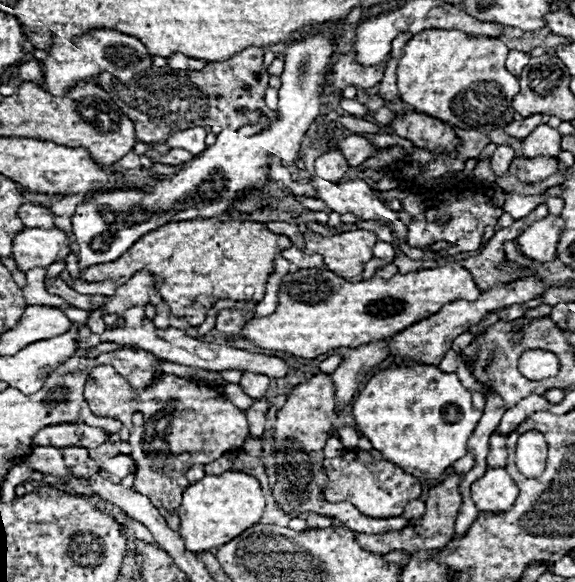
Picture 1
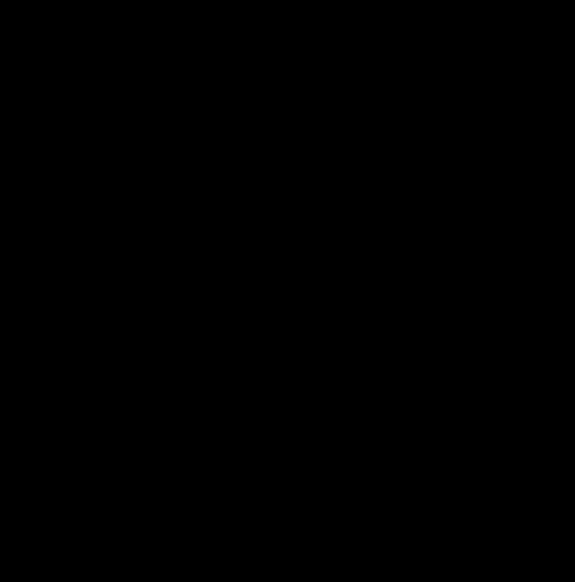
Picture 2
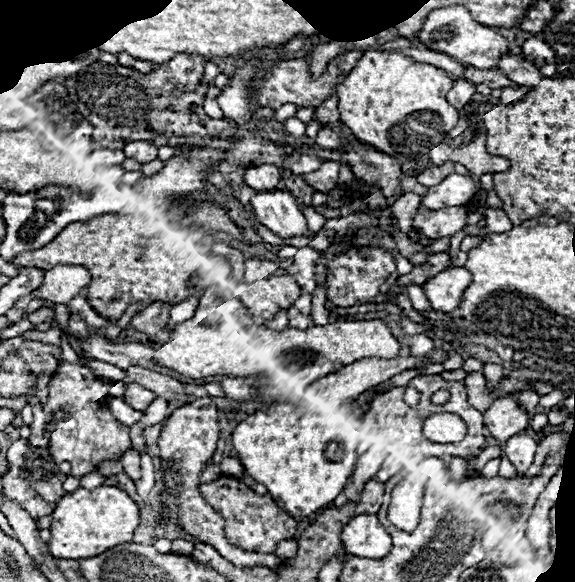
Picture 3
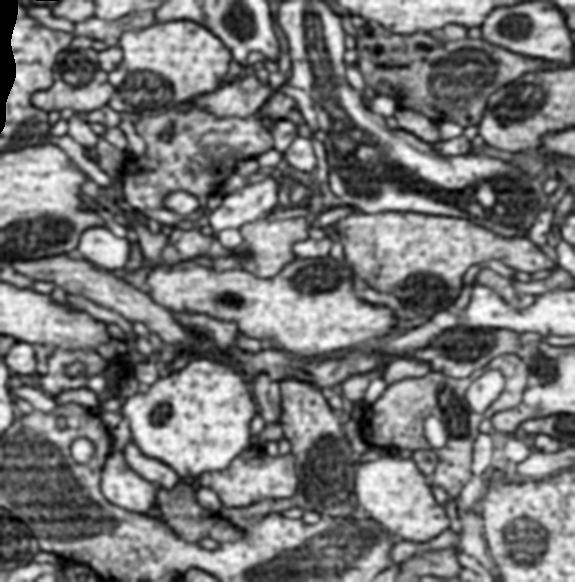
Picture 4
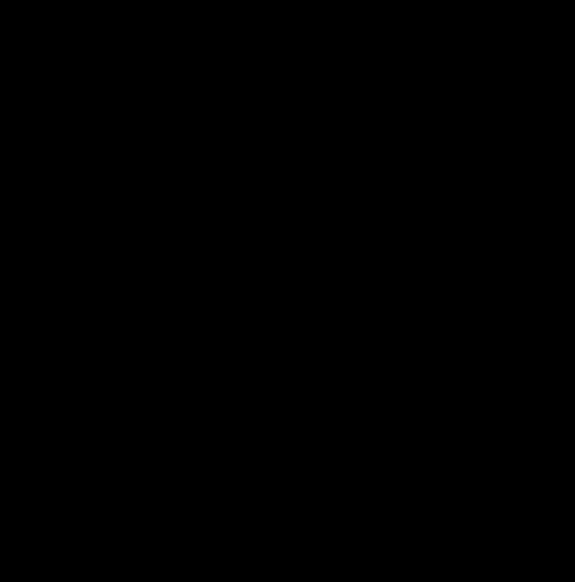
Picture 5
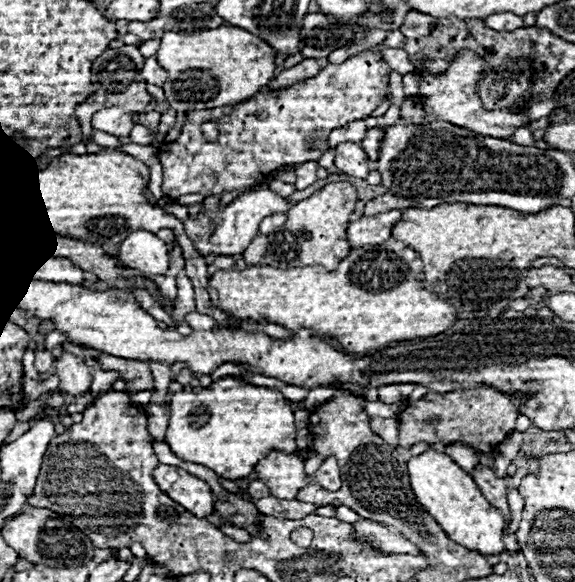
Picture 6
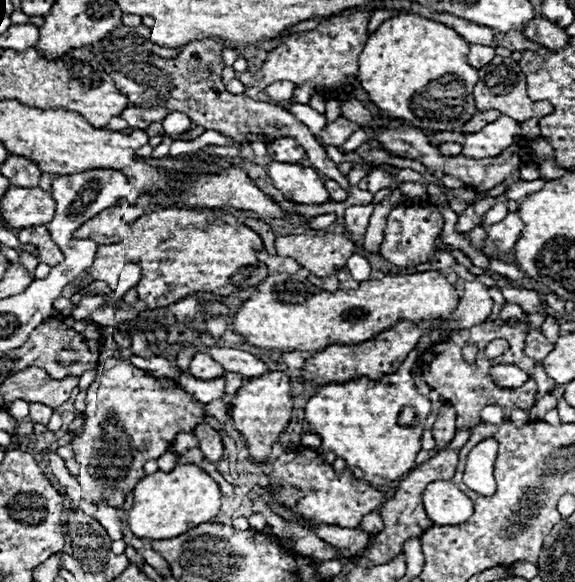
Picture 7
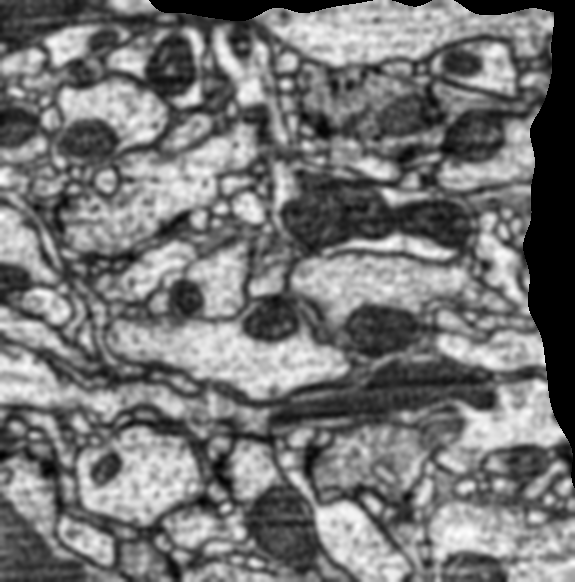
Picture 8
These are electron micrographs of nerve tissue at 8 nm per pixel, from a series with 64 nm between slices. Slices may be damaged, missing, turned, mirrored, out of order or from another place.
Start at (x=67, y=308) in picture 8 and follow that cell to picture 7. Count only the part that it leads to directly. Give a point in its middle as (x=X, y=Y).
(x=501, y=238)

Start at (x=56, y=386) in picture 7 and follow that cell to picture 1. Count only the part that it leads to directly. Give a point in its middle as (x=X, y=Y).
(x=80, y=435)

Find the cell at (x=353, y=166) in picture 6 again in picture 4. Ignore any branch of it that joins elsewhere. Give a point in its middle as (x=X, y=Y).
(x=301, y=156)

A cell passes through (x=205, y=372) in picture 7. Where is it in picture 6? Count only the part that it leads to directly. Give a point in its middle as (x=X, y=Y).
(x=390, y=394)

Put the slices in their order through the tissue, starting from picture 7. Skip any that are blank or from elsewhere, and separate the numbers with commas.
7, 3, 1, 4, 8, 6

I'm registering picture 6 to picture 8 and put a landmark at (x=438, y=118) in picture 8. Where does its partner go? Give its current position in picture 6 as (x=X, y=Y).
(x=541, y=73)

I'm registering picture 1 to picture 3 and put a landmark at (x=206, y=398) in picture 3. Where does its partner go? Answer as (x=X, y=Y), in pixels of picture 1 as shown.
(x=318, y=372)

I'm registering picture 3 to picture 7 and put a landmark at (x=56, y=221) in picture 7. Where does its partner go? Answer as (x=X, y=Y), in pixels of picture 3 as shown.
(x=9, y=243)

